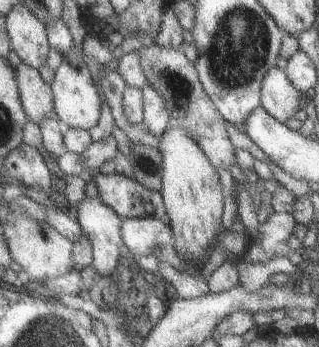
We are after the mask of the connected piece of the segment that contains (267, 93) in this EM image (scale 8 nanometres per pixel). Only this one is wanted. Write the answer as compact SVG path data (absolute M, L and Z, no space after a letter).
M275 67L264 75L260 89L261 106L285 124L299 111L301 94L289 81L285 70Z

